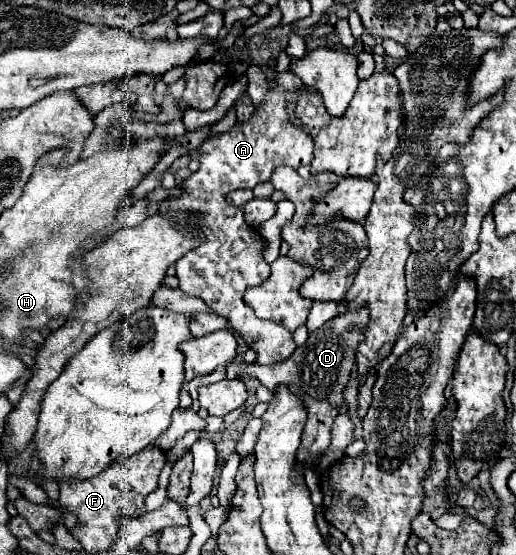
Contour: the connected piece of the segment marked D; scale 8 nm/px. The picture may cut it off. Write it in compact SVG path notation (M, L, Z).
M366 306L348 310L340 316L334 316L332 320L328 320L322 328L310 332L306 344L298 346L296 352L288 360L282 360L280 364L260 366L256 362L252 362L252 364L232 362L226 368L226 378L236 378L238 374L244 374L244 376L248 374L248 376L258 378L270 390L274 390L278 384L284 384L304 402L304 406L308 408L308 422L302 432L302 442L298 448L296 468L300 468L300 470L310 468L316 474L320 472L318 460L330 446L332 424L340 412L340 404L344 404L342 392L350 380L350 372L356 362L356 348L358 348L360 340L364 340L364 328L366 328L368 320L370 320L370 312Z

